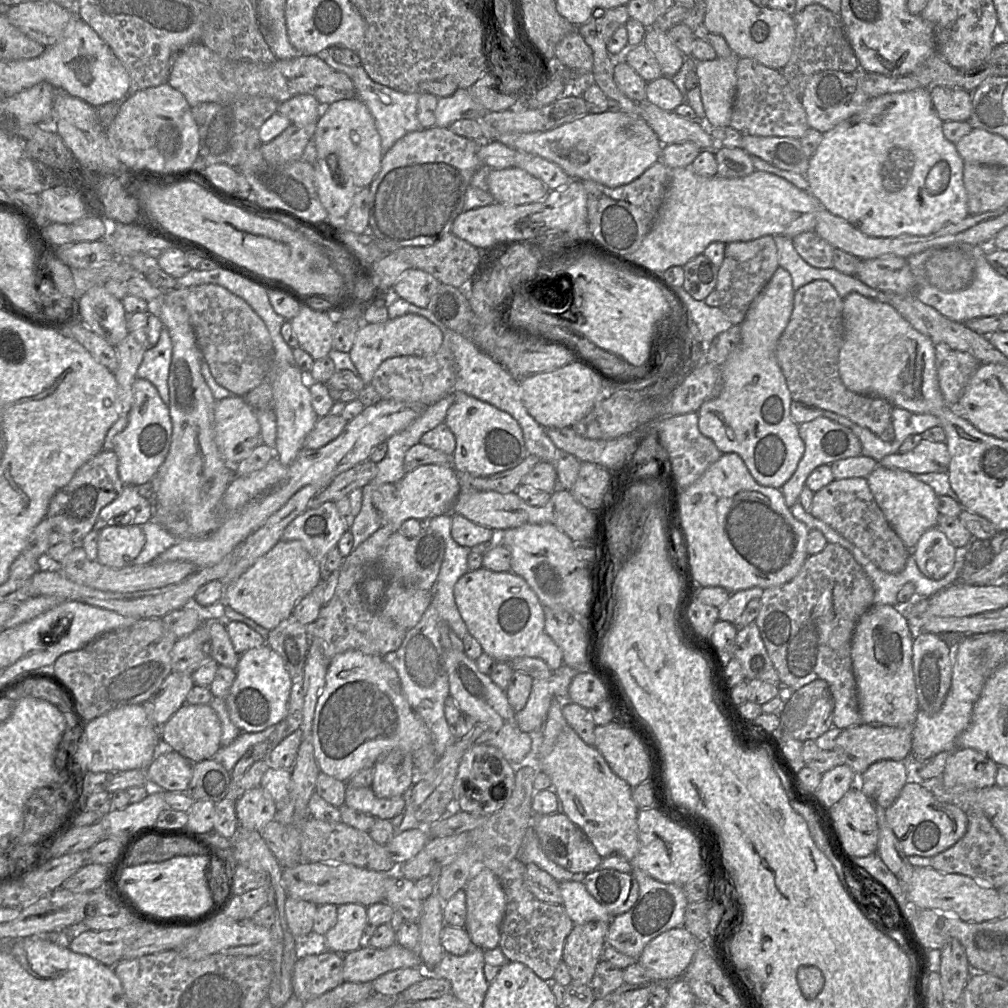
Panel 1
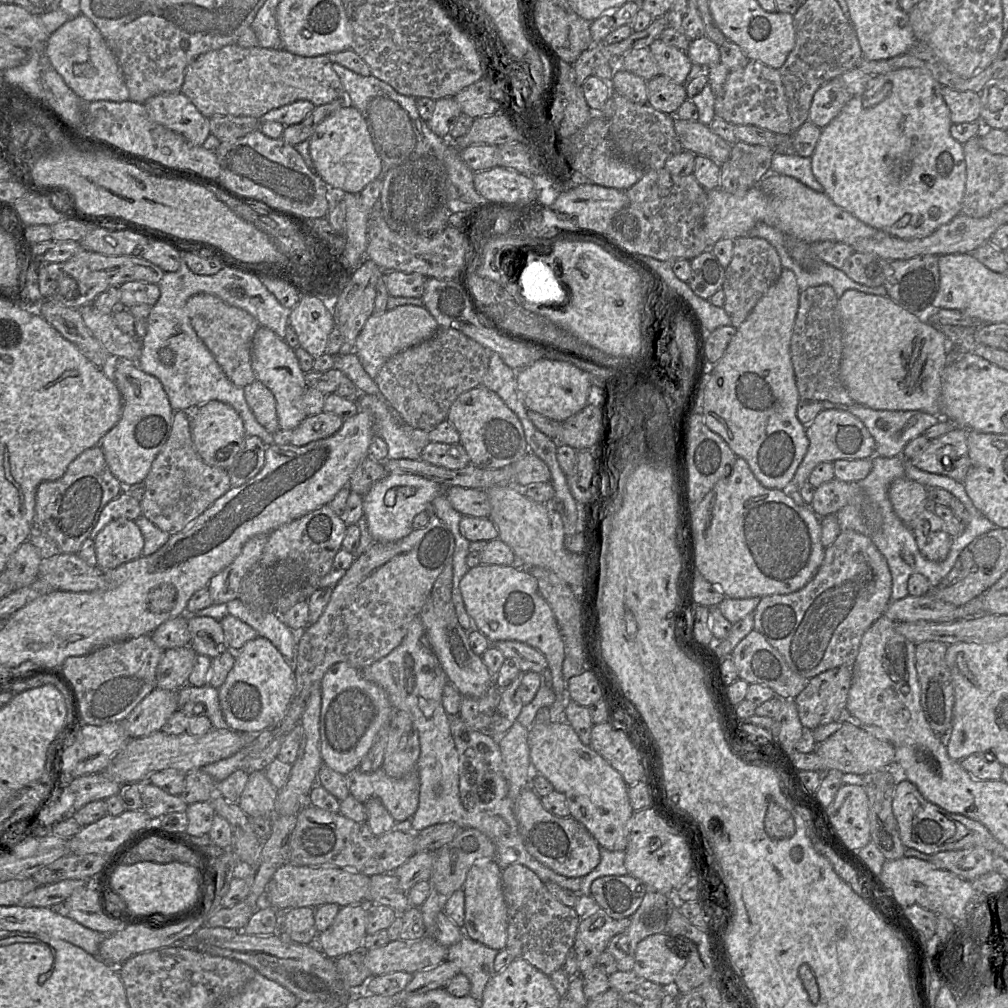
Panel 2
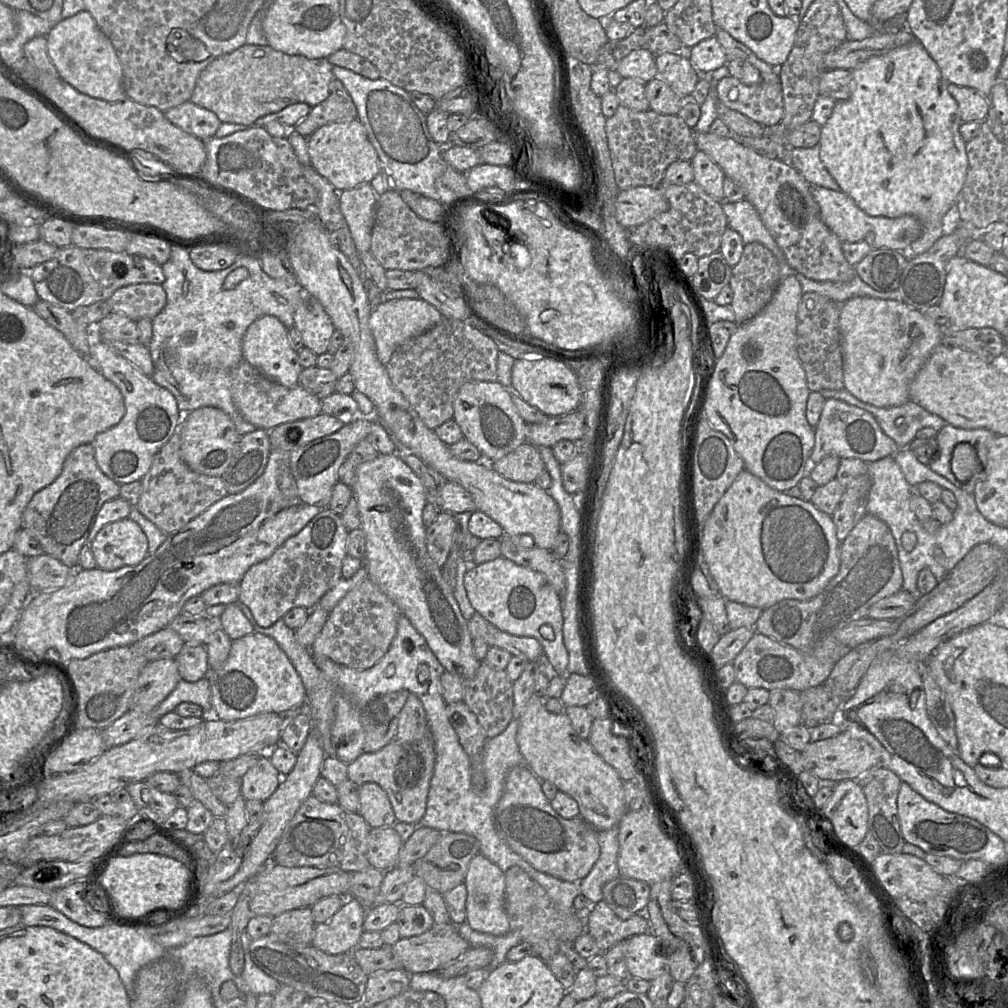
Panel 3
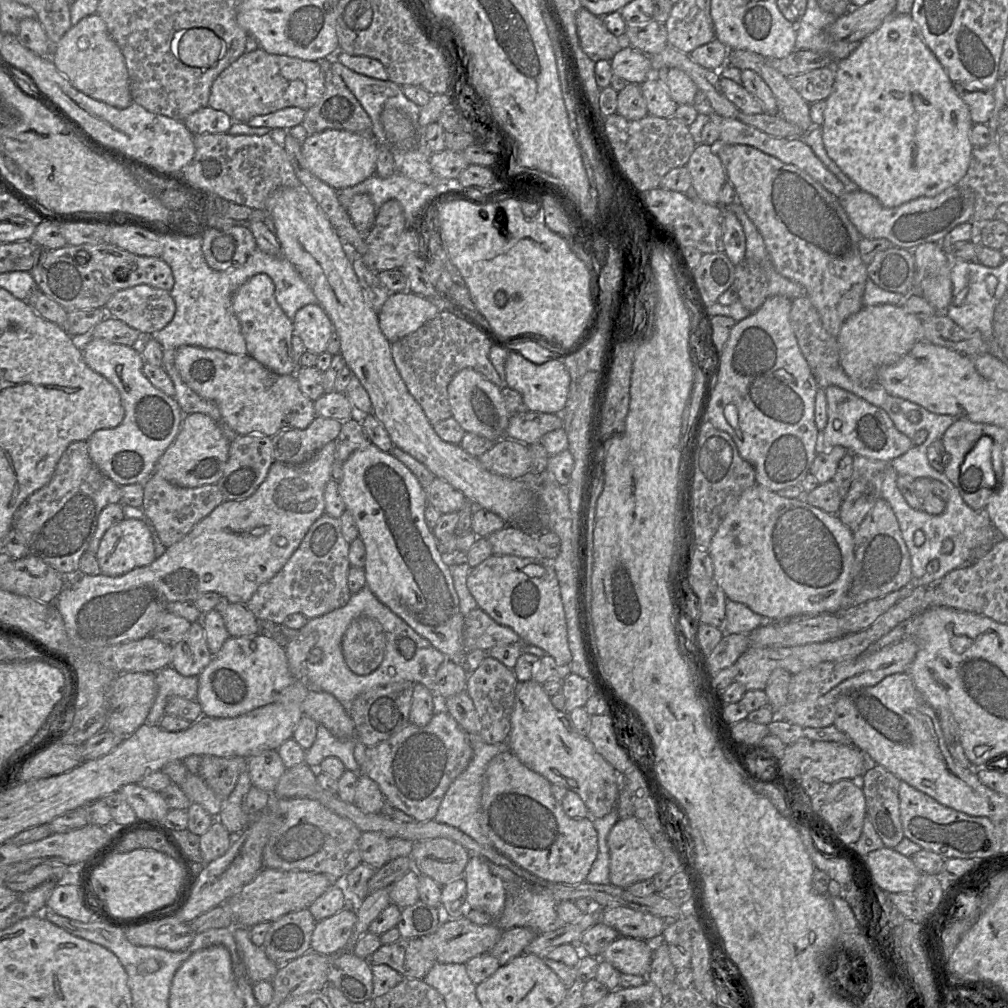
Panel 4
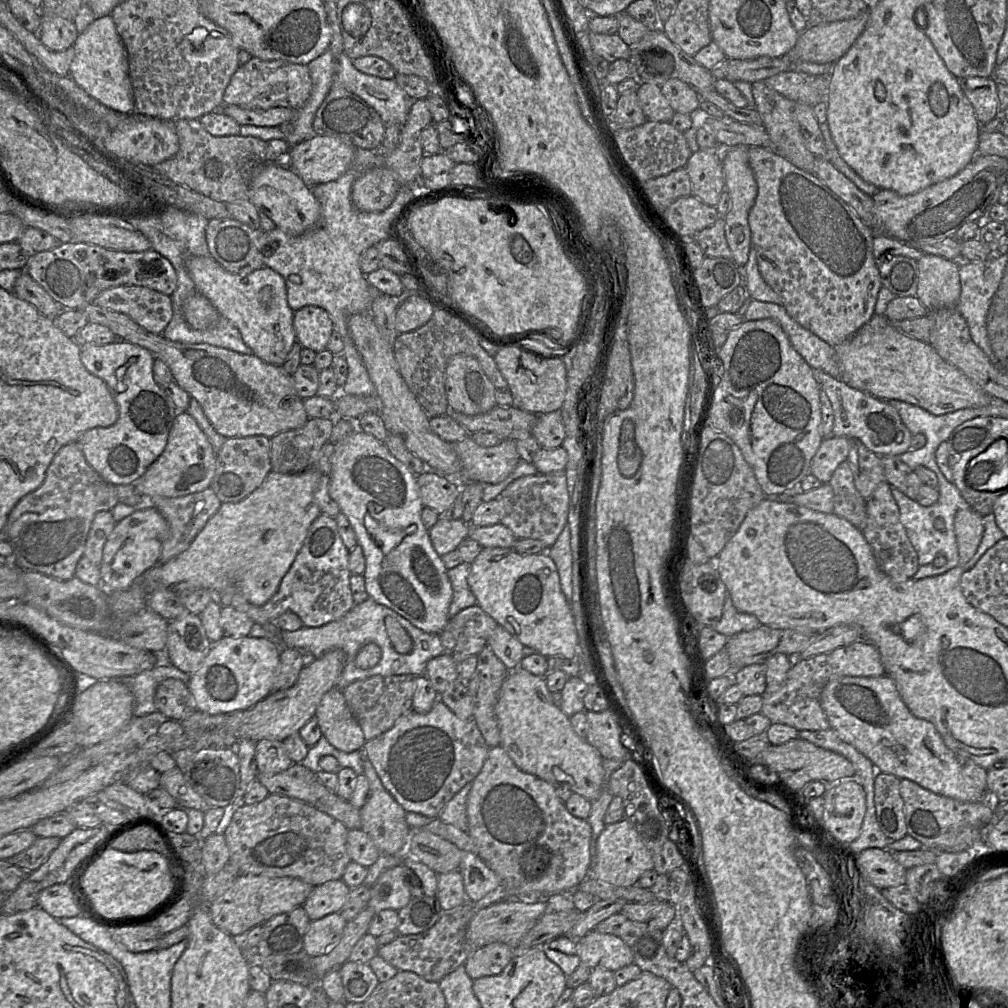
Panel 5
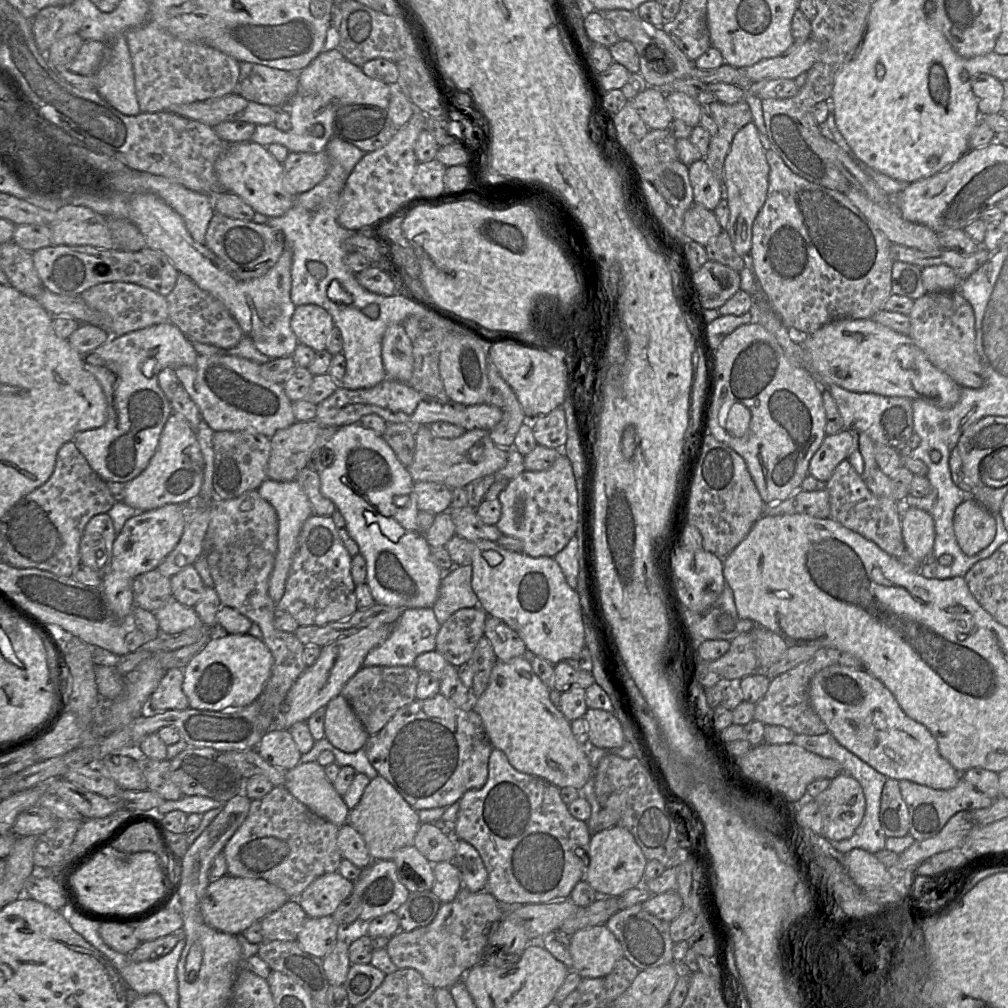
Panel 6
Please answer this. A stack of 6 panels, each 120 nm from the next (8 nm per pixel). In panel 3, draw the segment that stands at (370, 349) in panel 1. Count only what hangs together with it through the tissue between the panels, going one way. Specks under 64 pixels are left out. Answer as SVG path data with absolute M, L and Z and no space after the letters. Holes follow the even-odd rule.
M420 297L417 299L395 299L378 304L371 312L369 326L375 340L379 361L386 365L400 345L433 328L442 319L441 313Z

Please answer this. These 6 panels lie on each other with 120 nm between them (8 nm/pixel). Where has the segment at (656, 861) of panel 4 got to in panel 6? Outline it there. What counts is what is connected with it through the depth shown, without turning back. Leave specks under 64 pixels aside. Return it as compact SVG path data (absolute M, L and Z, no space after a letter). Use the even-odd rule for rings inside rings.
M614 826L593 833L590 841L589 864L584 879L599 897L620 897L626 891L643 884L647 862L634 836L627 829Z

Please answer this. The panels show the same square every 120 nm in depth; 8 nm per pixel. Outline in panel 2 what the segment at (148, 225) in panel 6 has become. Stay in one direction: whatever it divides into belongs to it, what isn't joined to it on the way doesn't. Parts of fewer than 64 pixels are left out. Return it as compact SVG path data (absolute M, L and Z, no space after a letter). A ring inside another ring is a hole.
M259 326L252 339L251 364L256 380L274 396L279 429L288 431L296 428L306 418L302 410L302 397L307 385L295 351L284 338L267 327Z

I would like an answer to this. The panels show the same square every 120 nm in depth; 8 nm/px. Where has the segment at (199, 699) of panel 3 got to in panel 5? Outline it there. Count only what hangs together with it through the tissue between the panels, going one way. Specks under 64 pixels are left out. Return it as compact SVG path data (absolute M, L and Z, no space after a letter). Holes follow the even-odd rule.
M167 660L160 662L151 670L122 679L134 696L134 717L143 717L157 711L155 706L156 689L159 684L169 678L181 680L187 685L190 680L190 674L171 665Z

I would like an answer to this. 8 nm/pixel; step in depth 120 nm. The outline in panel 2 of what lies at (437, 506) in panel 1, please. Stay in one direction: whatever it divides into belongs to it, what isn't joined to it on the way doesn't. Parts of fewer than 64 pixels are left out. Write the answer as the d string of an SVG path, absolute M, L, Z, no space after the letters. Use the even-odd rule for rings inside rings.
M387 474L386 477L377 481L363 496L363 515L368 523L369 532L375 542L393 542L409 535L414 529L413 519L419 513L426 511L433 513L431 503L434 498L443 493L444 487L439 483L416 474Z

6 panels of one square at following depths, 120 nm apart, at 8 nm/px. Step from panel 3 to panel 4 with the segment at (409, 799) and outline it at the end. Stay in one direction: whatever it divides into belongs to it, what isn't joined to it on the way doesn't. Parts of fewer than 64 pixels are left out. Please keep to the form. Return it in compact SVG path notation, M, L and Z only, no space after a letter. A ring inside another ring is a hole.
M438 701L438 709L426 726L420 727L409 722L387 740L367 747L365 760L359 766L358 774L365 775L378 784L388 806L412 816L416 822L426 822L434 819L449 786L467 768L472 757L470 735L445 709L440 708Z

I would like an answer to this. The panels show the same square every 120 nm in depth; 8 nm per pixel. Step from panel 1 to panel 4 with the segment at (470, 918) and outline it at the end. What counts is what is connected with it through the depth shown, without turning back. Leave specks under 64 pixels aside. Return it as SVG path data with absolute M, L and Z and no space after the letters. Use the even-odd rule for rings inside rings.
M470 857L463 878L467 884L468 909L480 910L499 917L506 901L506 883L493 875L477 857Z

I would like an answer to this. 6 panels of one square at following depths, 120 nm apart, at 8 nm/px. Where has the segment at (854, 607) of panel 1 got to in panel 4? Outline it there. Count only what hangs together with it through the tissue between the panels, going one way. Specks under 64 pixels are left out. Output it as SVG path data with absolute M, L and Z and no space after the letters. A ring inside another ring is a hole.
M880 497L876 501L853 533L853 538L855 557L846 607L843 610L882 598L910 584L912 571L909 550L902 537L898 520L886 500Z

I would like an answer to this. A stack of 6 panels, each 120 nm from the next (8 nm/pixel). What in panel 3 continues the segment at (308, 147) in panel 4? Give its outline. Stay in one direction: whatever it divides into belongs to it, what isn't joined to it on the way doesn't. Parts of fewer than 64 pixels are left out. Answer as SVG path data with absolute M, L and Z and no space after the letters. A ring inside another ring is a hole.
M358 119L326 124L307 139L311 166L341 194L359 184L370 183L382 169L381 162Z

